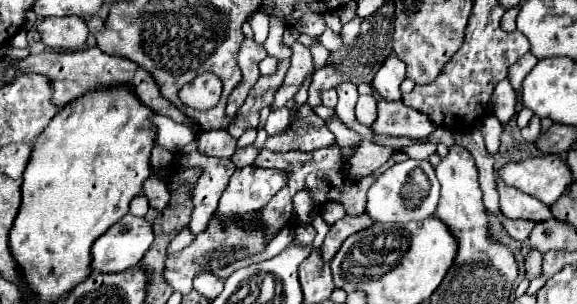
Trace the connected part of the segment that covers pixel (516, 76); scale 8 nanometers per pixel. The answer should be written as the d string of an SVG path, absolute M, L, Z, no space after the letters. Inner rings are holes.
M528 52L528 54L524 54L516 64L512 64L512 68L510 68L510 72L508 72L508 80L512 82L512 86L516 88L516 92L522 88L522 80L526 78L526 74L536 66L536 58Z

